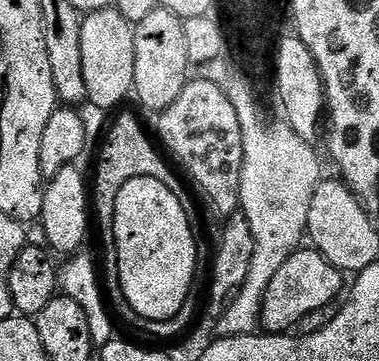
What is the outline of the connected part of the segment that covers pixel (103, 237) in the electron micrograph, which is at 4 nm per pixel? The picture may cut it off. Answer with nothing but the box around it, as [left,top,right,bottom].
[93,116,191,340]

